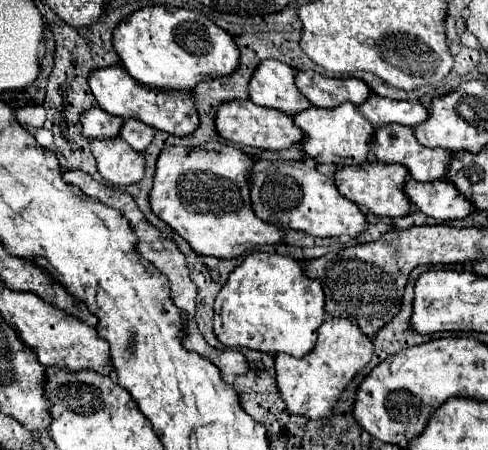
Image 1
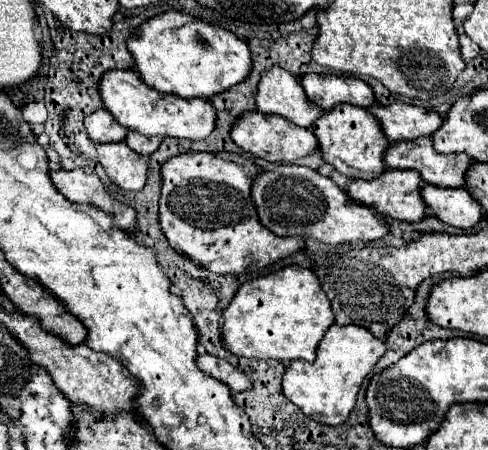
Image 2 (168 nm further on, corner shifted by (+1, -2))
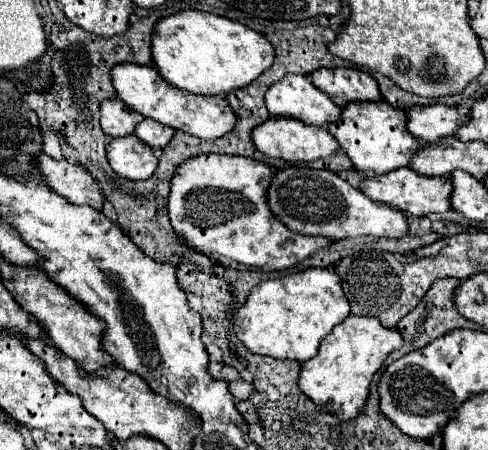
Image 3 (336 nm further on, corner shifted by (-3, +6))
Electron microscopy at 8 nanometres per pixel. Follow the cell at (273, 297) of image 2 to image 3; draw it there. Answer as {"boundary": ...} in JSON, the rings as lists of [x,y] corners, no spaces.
{"boundary":[[[306,268],[254,286],[236,312],[236,336],[254,354],[306,362],[318,354],[320,340],[348,314],[350,304],[344,298],[340,278],[326,268]]]}

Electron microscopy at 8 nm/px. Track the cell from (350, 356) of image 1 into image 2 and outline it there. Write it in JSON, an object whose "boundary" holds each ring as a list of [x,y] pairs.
{"boundary":[[[332,324],[318,344],[316,360],[304,362],[294,360],[284,374],[282,390],[284,396],[294,402],[306,416],[314,414],[314,420],[320,424],[338,426],[344,424],[350,412],[356,406],[356,394],[362,386],[362,380],[374,368],[380,356],[388,350],[384,340],[378,340],[362,326],[338,326]]]}

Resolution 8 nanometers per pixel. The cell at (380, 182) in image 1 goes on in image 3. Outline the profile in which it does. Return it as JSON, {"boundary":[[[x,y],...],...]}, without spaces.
{"boundary":[[[398,168],[382,176],[364,178],[360,182],[360,190],[368,194],[372,200],[388,204],[392,208],[398,208],[410,216],[426,216],[432,212],[446,212],[450,210],[450,194],[452,194],[452,182],[450,178],[440,176],[420,176],[410,168]]]}

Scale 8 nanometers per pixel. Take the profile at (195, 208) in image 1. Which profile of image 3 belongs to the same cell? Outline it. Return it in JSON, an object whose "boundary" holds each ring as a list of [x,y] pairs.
{"boundary":[[[200,154],[184,160],[170,180],[168,214],[178,238],[224,266],[236,270],[284,270],[332,240],[290,232],[266,204],[272,170],[254,158],[230,154]]]}

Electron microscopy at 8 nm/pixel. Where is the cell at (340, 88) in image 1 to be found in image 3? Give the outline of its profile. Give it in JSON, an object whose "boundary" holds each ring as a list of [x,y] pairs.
{"boundary":[[[318,68],[312,72],[312,82],[340,108],[352,100],[380,100],[378,82],[358,68]]]}

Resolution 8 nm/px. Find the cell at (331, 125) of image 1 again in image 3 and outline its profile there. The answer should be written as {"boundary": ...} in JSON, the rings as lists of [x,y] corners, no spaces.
{"boundary":[[[366,100],[366,102],[348,102],[342,108],[340,120],[336,120],[336,124],[328,124],[326,126],[328,132],[338,140],[340,150],[344,150],[344,154],[352,160],[352,166],[360,172],[376,172],[376,174],[388,174],[396,168],[408,166],[410,162],[410,154],[414,154],[418,150],[418,140],[408,132],[406,128],[406,112],[400,108],[390,106],[386,100]]]}

